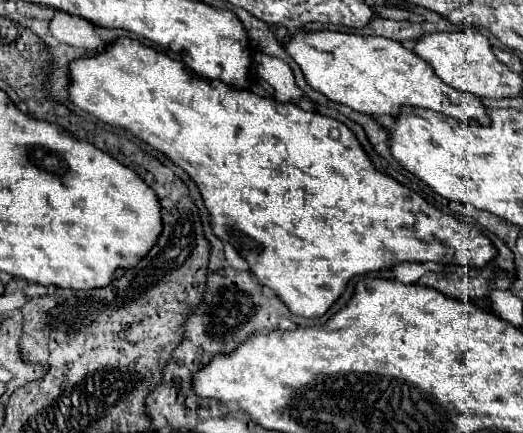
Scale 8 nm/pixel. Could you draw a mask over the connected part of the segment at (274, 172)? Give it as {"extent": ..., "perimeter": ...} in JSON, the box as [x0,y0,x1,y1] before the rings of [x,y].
{"extent":[71,38,497,318],"perimeter":[[[119,38],[115,44],[111,44],[101,54],[97,54],[93,58],[81,58],[81,60],[71,62],[71,76],[73,76],[71,98],[73,98],[75,106],[97,116],[99,120],[103,120],[111,126],[121,126],[121,128],[129,130],[131,134],[135,134],[137,138],[141,138],[149,146],[167,154],[177,166],[181,166],[195,180],[195,184],[199,186],[199,190],[203,194],[205,206],[211,214],[213,232],[223,242],[233,244],[239,250],[239,254],[247,260],[251,272],[267,288],[271,288],[287,304],[287,308],[297,316],[321,318],[333,306],[333,302],[345,292],[349,280],[359,276],[359,274],[365,274],[365,272],[385,270],[385,268],[391,268],[391,266],[401,264],[401,262],[439,262],[445,266],[457,264],[457,266],[483,268],[485,264],[493,262],[497,256],[497,250],[493,248],[491,240],[485,234],[481,234],[473,224],[461,222],[455,216],[443,214],[441,210],[433,208],[427,200],[423,200],[417,192],[413,192],[407,186],[399,184],[397,180],[377,172],[373,162],[369,160],[369,156],[361,148],[359,140],[355,138],[355,134],[345,124],[341,124],[329,116],[323,116],[317,112],[307,112],[295,104],[283,104],[272,97],[261,98],[261,96],[247,92],[247,90],[231,90],[223,82],[207,80],[207,78],[195,74],[193,70],[189,70],[187,66],[183,66],[181,62],[169,58],[167,54],[157,52],[155,48],[145,46],[145,44],[131,40],[131,38]]]}

